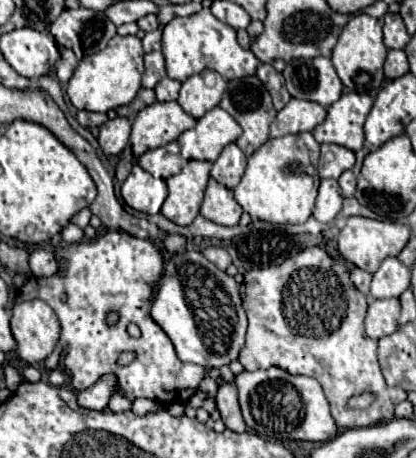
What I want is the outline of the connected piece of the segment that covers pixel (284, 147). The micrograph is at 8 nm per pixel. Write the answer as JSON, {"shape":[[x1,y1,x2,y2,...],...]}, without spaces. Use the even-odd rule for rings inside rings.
{"shape":[[313,133,285,135,263,143,247,161,247,169,233,189,237,203,253,219,269,223,305,223,315,207,319,187,319,143]]}

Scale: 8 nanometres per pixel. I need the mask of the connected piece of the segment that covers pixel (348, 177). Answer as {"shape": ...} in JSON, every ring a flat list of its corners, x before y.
{"shape":[[345,171,341,177,339,177,339,185,341,185,341,195,343,197,351,197,353,191,355,191,355,175,353,171]]}

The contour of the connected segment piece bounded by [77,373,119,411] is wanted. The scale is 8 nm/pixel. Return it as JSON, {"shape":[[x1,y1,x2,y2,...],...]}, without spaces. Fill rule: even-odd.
{"shape":[[113,373,103,375,95,385,83,389,77,393,77,403,85,409,93,409,93,411,103,411,107,409,107,403,111,399,111,395,117,391,117,377]]}

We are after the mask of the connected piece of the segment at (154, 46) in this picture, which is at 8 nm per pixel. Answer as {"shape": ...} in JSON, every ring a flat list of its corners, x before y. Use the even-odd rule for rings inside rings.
{"shape":[[161,27,157,31,153,31,153,33,145,33,145,37,143,37,143,49,147,53,161,49]]}

